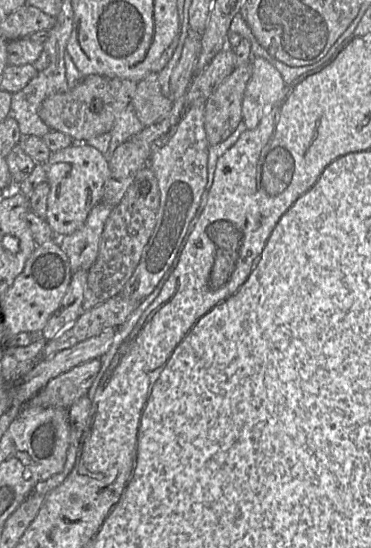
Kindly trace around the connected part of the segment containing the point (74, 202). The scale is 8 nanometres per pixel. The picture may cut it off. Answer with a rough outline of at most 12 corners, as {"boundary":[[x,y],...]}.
{"boundary":[[73,141],[44,165],[45,221],[71,235],[101,202],[108,155]]}

